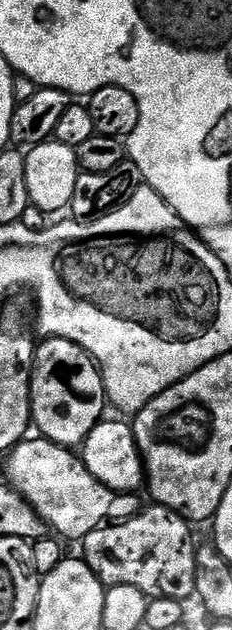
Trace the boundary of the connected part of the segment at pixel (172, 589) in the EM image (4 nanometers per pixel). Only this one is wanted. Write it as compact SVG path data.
M156 503L142 508L131 519L101 526L83 539L83 559L102 585L139 587L151 599L170 597L184 602L196 594L197 545L190 522L175 511Z

